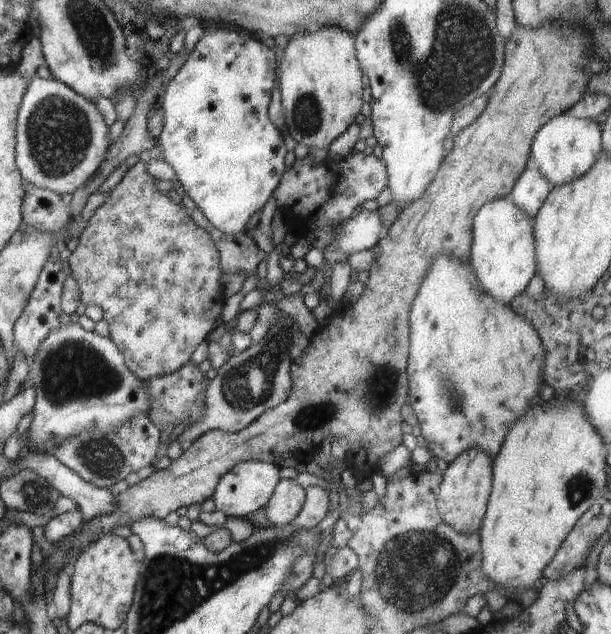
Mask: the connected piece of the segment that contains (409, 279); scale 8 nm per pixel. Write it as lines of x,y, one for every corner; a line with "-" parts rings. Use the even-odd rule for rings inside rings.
551,19
551,22
545,22
539,28
516,25
505,46
503,74
497,80
493,94
489,96
485,112
453,137
453,147
444,156
429,186
402,208
393,224
380,237
374,246
374,266
368,272
368,280
358,300
348,304
344,314
330,318
328,324
319,326
315,336
307,341
304,353
300,358
291,361
289,372
292,385
287,400
265,411
256,421
240,431
230,433
213,429
202,434
172,460
169,467
157,469
151,476
117,494
116,510
109,515
94,518
89,524
83,524
82,531
70,541
70,545
61,551
58,551
59,543
46,545
42,568
36,578
37,594
44,594
44,578
48,570
51,569
58,576
65,567
62,562
70,549
83,549
93,539
110,532
113,526
130,526
135,519
141,517
164,519
169,512
176,511
181,506
201,505
208,498
212,498
221,478
238,462
263,461
280,467
283,460
291,458
297,458
299,462
311,461
312,456
319,452
325,435
332,434
332,440
347,437
349,465
357,482
380,474
380,458
403,443
401,407
408,402
409,390
406,371
410,343
408,318
411,303
421,281
433,257
439,253
447,253
460,261
469,261
472,224
477,211
490,200
505,197
511,192
531,157
532,142
539,129
549,119
563,114
581,100
588,87
588,80
593,76
583,68
591,57
595,57
591,50
592,42
583,28
569,28
565,24
559,24
557,19

